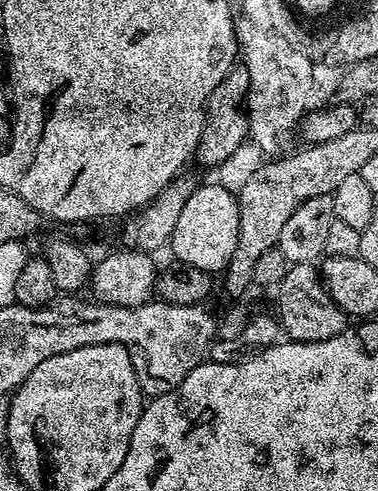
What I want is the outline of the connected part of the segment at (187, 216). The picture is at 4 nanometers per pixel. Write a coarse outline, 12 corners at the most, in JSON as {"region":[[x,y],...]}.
{"region":[[195,186],[168,247],[179,263],[221,272],[236,253],[238,197]]}

